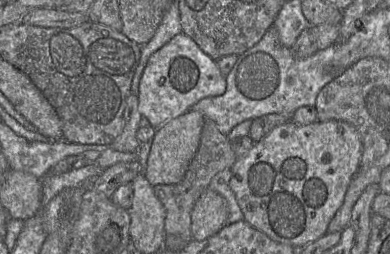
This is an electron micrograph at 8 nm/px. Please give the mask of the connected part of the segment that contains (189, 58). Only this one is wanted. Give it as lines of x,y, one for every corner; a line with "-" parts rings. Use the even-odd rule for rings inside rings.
181,32
149,58
139,83
138,109
150,126
157,128
188,112
201,99
224,94
226,87
226,78
216,61

